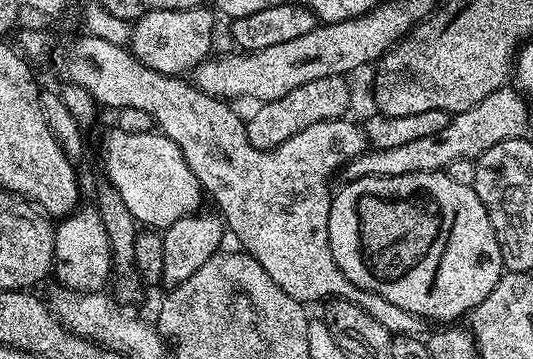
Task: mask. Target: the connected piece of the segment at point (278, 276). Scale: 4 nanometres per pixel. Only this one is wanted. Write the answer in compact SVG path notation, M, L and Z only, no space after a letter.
M40 29L19 30L20 45L18 49L29 62L37 63L52 53L52 65L71 84L90 91L97 106L104 105L111 111L119 111L126 107L138 107L146 111L153 119L155 128L164 133L174 143L178 143L178 151L186 159L190 171L198 179L203 192L213 201L224 218L227 230L238 239L241 248L251 254L252 258L261 263L263 270L270 279L282 287L282 291L301 303L308 301L327 302L329 299L341 297L366 311L373 319L378 319L386 331L397 337L420 337L425 332L426 322L423 317L410 311L402 311L402 307L390 303L390 299L382 299L369 289L358 287L346 279L344 272L338 267L334 255L330 251L330 207L334 196L333 186L328 186L332 176L339 174L347 161L352 161L369 148L370 142L365 126L355 125L349 119L310 123L298 135L290 135L286 143L273 149L259 149L248 141L248 127L245 118L239 117L231 109L227 100L206 95L197 89L191 80L179 77L163 77L158 71L146 67L132 54L131 48L109 43L106 39L98 39L81 35L73 41L60 41L52 49L52 37Z

